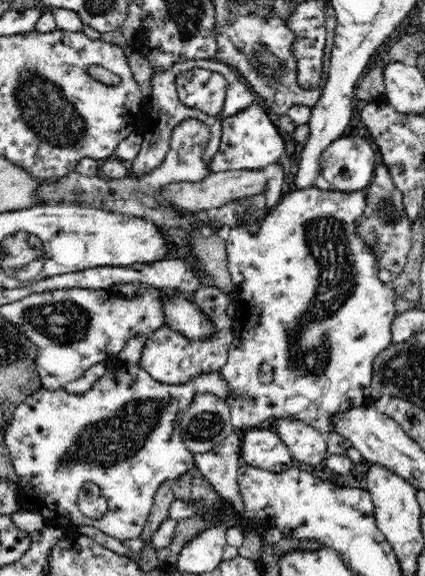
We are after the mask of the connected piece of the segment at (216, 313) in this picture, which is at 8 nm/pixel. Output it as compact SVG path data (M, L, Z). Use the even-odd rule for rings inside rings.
M217 287L198 288L192 293L192 301L208 315L208 319L215 324L214 334L208 340L190 340L179 332L163 324L154 330L145 340L145 345L140 358L140 366L148 374L162 384L186 384L188 380L220 370L227 361L229 348L233 341L233 319L228 317L226 308L233 302L232 293L226 293Z

